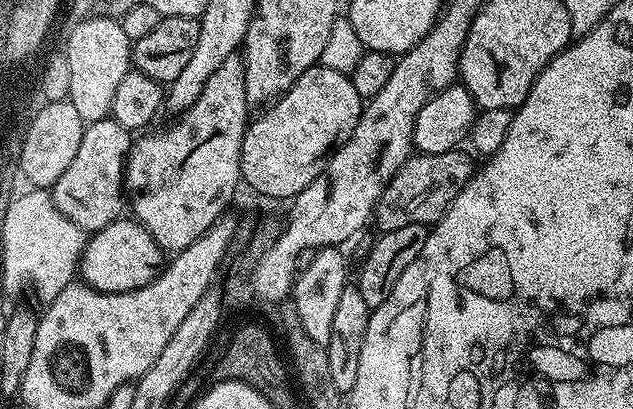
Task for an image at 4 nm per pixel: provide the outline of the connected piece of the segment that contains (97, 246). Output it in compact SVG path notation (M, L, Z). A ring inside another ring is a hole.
M119 219L93 234L82 249L80 277L101 293L131 293L155 281L163 268L164 251L136 219Z

